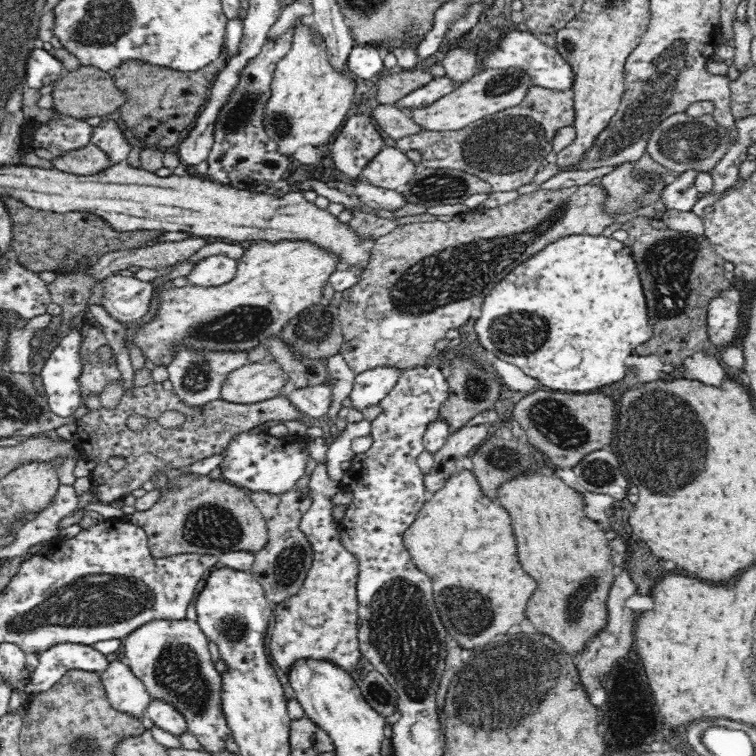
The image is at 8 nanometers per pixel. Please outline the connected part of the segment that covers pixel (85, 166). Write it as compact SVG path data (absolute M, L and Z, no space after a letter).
M94 143L78 148L78 150L70 150L58 158L52 160L54 168L77 174L78 176L86 176L86 174L98 174L106 167L112 166L114 162L110 160L106 151L102 150Z

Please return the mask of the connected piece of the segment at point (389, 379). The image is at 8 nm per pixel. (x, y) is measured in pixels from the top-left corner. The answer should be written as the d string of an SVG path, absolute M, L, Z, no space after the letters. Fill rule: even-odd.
M378 367L358 373L349 394L352 405L361 412L368 407L378 405L380 400L392 390L402 371L394 367Z

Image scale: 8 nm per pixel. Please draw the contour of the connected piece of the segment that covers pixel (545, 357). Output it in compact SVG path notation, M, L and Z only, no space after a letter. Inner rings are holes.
M574 234L574 236L566 236L550 243L544 250L540 250L534 256L530 256L526 261L515 266L500 282L497 282L490 294L484 297L481 313L480 318L475 321L475 332L480 344L491 357L517 366L524 374L540 380L548 390L562 390L565 393L590 393L594 388L622 380L626 374L624 360L632 354L632 350L638 344L652 338L652 330L648 324L648 312L646 312L646 300L644 300L636 264L632 260L631 249L624 242L618 242L618 240L602 235Z

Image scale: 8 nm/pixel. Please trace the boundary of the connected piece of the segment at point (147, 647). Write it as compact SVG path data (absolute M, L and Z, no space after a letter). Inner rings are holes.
M154 619L146 622L139 629L133 630L128 636L121 639L124 656L130 660L130 669L136 677L141 678L148 694L152 699L160 699L167 704L172 704L178 713L187 721L187 731L190 732L202 746L202 750L208 753L220 753L226 749L227 736L230 735L230 726L226 723L224 711L222 711L222 675L216 671L210 651L209 641L200 630L198 623L190 619L166 621Z

